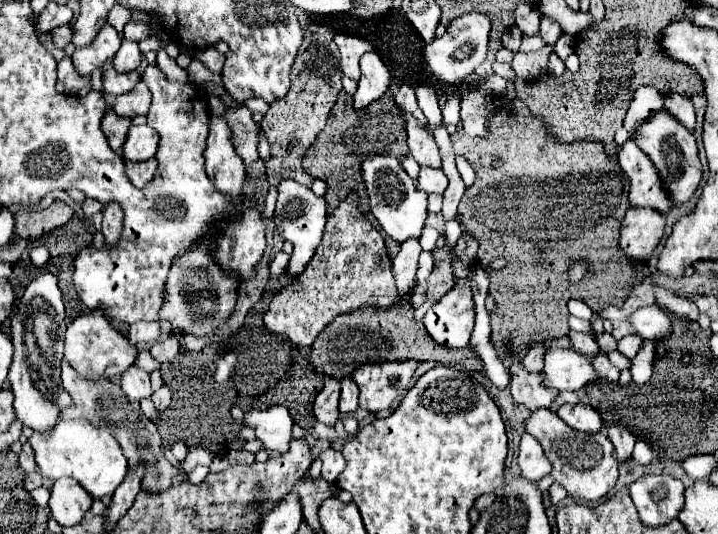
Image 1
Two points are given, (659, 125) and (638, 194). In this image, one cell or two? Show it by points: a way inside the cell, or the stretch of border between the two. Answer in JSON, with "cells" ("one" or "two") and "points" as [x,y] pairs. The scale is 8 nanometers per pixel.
{"cells":"two","points":[[631,136],[639,146],[639,149],[653,163],[658,176],[661,178],[662,188],[665,189],[666,196],[670,199],[672,206]]}

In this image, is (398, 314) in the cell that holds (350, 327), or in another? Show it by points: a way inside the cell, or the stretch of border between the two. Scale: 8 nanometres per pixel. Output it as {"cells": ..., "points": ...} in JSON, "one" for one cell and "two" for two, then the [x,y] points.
{"cells":"one","points":[[373,319]]}

